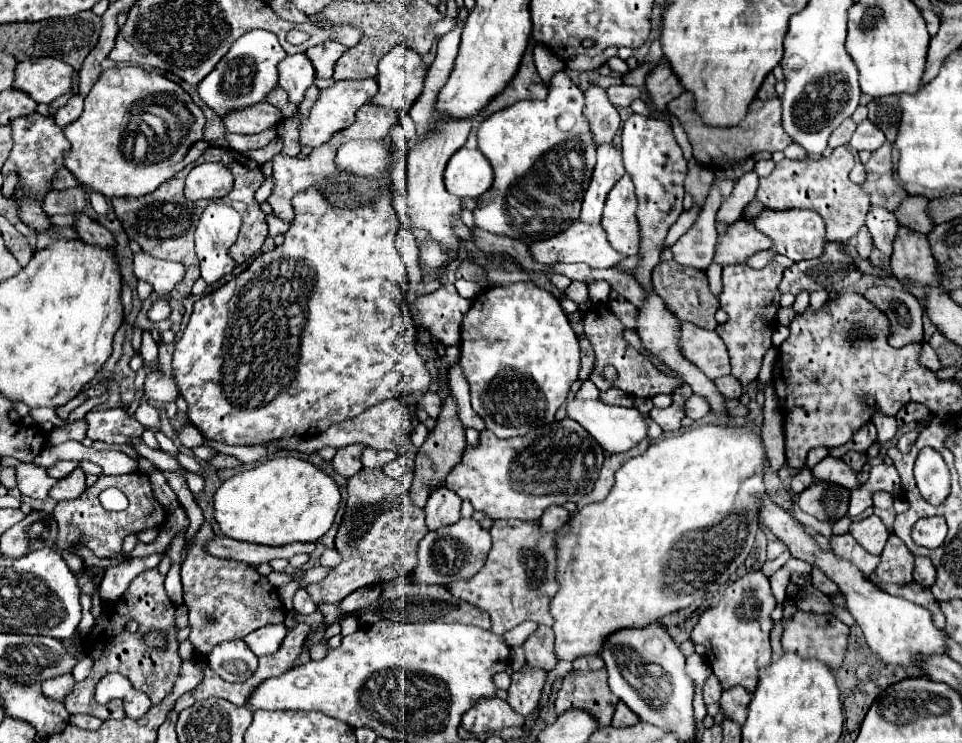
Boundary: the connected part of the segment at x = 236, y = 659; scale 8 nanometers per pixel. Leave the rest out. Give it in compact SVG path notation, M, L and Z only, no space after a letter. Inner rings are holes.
M238 639L218 645L218 649L210 653L208 665L224 681L240 683L252 677L258 665L258 657L248 649L248 645L242 639Z

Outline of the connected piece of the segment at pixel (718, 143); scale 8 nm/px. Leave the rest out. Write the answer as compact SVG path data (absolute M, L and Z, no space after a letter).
M682 93L678 99L674 99L670 105L668 105L670 113L682 123L686 135L688 135L688 141L692 145L692 151L694 151L694 157L708 165L710 169L716 169L716 167L722 167L726 165L728 161L734 161L734 159L744 159L744 157L750 157L758 151L784 151L792 141L790 137L786 137L786 131L782 129L782 121L780 121L780 115L782 115L782 109L780 109L780 101L778 99L768 99L768 101L760 101L760 99L754 99L748 107L748 115L742 119L740 125L736 127L730 127L730 129L720 129L720 127L708 127L702 123L702 119L698 117L698 113L694 111L694 97L692 93Z

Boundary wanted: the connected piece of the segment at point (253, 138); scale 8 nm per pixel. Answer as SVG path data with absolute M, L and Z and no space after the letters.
M266 129L266 131L254 133L254 135L238 135L238 133L228 133L226 131L226 141L230 143L230 147L234 151L240 151L240 149L260 149L260 147L270 143L270 131L272 129Z

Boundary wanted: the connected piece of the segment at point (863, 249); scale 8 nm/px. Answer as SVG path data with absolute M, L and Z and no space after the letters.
M862 225L862 229L852 239L848 239L848 245L856 247L858 253L862 253L862 257L870 255L870 251L872 251L872 237L870 231L866 229L866 225Z

